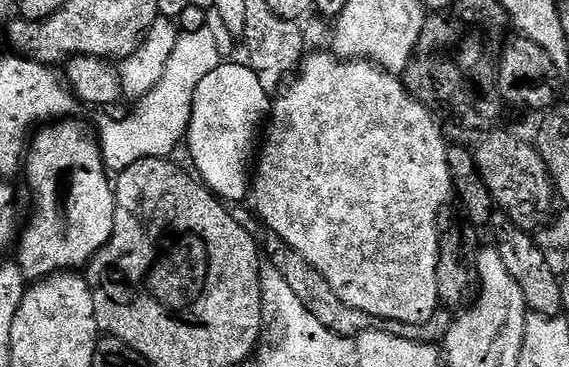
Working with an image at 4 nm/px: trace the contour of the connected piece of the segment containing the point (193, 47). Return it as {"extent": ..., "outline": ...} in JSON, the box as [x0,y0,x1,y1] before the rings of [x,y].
{"extent":[98,27,222,173],"outline":[[[196,27],[192,35],[181,34],[174,45],[170,61],[166,62],[165,72],[154,89],[146,93],[129,110],[124,120],[101,118],[98,142],[104,158],[104,166],[109,172],[119,173],[130,169],[134,161],[143,159],[166,159],[175,156],[176,146],[185,142],[194,109],[194,93],[202,80],[214,73],[222,62],[220,39],[208,27]]]}

